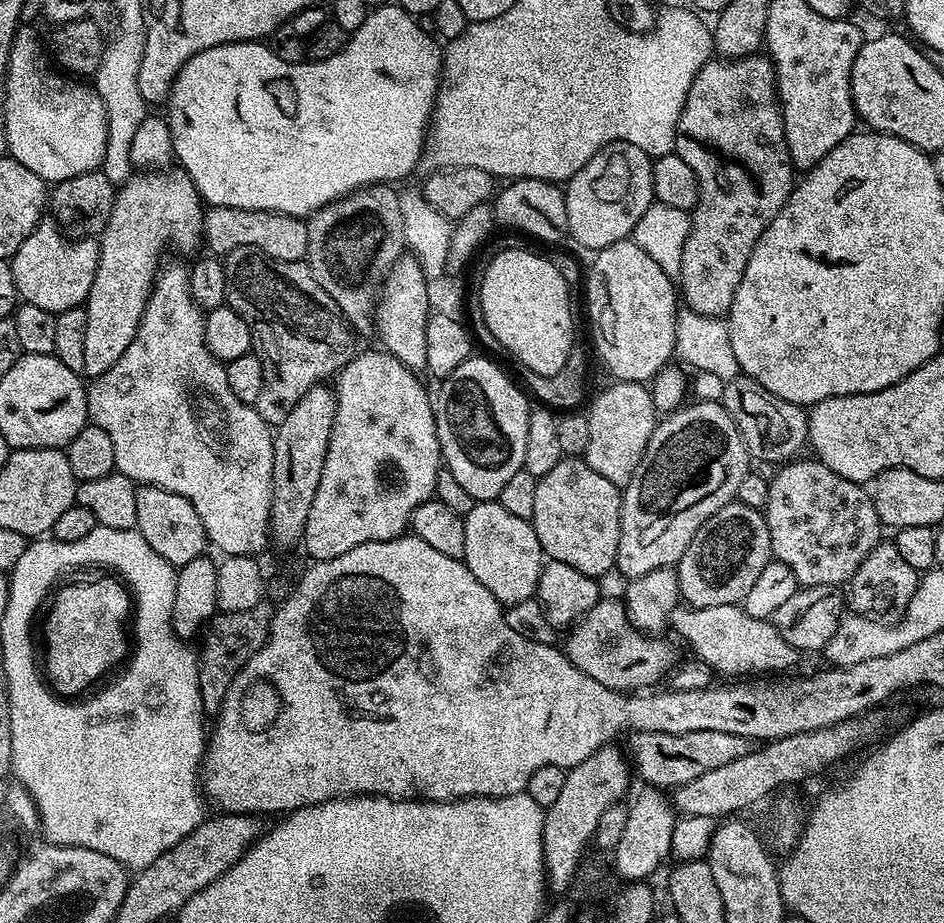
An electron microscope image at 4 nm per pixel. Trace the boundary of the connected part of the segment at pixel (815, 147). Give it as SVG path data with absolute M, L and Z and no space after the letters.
M832 44L832 48L836 48L836 56L840 56L840 72L828 72L828 68L820 68L820 60L796 60L796 56L780 56L780 48L766 49L772 61L772 67L776 69L778 103L780 113L784 116L784 146L788 149L789 160L800 170L812 168L821 157L830 154L834 146L838 146L852 135L858 124L856 107L852 105L850 78L854 58L860 47L856 44Z

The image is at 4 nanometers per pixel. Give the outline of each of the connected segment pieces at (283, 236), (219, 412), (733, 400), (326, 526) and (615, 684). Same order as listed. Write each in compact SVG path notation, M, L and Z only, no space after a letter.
M218 206L217 208L209 207L204 214L204 238L203 243L208 244L207 251L212 254L227 254L235 248L257 248L262 250L262 254L266 254L270 258L278 258L282 262L294 262L295 260L303 261L308 255L308 226L307 223L299 216L284 216L281 212L263 212L262 210L242 210L241 208L227 208L226 206Z
M165 263L159 269L156 281L152 283L152 293L146 302L146 310L142 314L142 322L134 334L134 342L126 346L126 354L106 370L106 374L95 377L87 385L88 418L97 424L106 434L110 434L110 442L114 446L114 462L116 471L126 478L136 481L137 485L153 484L162 490L170 490L174 494L182 494L198 510L198 518L202 518L204 529L208 535L208 543L217 548L224 556L256 556L270 544L270 521L272 519L272 475L274 474L274 435L270 425L256 413L255 407L246 402L238 402L234 390L230 390L230 382L226 376L226 367L215 354L208 349L206 330L204 329L205 313L196 305L192 297L192 287L188 281L189 269L180 264Z
M743 374L727 381L722 397L724 409L734 418L749 457L753 461L765 460L771 466L779 465L797 455L800 447L805 447L808 438L808 412L801 405L786 402L778 394L770 394L766 386L751 380Z
M377 350L377 352L357 351L350 363L345 368L341 368L335 377L336 413L334 414L334 426L330 430L330 446L326 450L326 462L322 466L322 482L318 482L318 494L314 494L314 506L310 506L308 511L302 541L302 548L312 555L313 561L338 558L338 554L346 554L346 550L354 550L354 546L362 546L366 542L397 540L399 536L405 535L409 531L414 510L418 510L418 506L422 506L422 502L433 499L436 491L436 475L442 467L442 457L436 433L434 400L430 392L424 389L424 384L420 379L421 377L417 373L410 371L402 362L398 362L398 358L394 358L383 350Z
M600 599L577 624L572 625L567 636L568 641L562 644L562 651L565 656L570 658L570 662L574 662L574 666L578 666L578 670L590 674L590 678L594 678L594 682L602 682L602 686L615 688L616 691L622 693L627 693L629 690L651 689L656 686L651 686L651 684L658 683L663 676L665 679L671 673L678 660L675 650L664 641L664 638L653 638L643 632L639 632L628 621L628 612L619 599Z

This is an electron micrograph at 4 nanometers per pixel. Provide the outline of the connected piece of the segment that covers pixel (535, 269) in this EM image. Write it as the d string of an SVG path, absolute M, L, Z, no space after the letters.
M524 246L502 250L486 266L478 289L478 305L490 334L497 339L501 349L505 348L521 364L521 369L553 376L566 366L566 358L574 347L574 313L568 309L568 300L564 300L564 284L560 284L560 276L556 276L544 260L527 256Z

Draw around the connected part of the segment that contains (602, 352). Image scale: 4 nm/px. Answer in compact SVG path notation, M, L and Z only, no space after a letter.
M631 238L619 240L610 246L599 249L595 253L596 256L592 260L592 269L586 272L586 308L588 304L588 316L592 319L592 332L596 335L596 352L600 355L602 363L608 367L608 372L620 382L648 382L656 377L663 368L669 367L670 361L673 359L676 350L676 318L678 315L678 307L676 308L676 300L678 304L678 288L674 283L673 277L666 274L666 270L662 270L662 266L658 266L658 262L654 262L654 258L650 258L650 254L646 254L646 250L642 250L642 246L638 246Z

